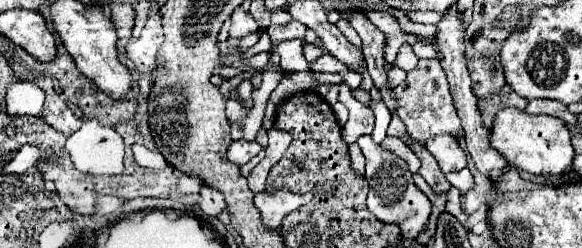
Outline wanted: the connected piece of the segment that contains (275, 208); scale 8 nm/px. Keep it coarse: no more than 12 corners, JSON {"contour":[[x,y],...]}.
{"contour":[[285,190],[255,194],[255,206],[263,224],[280,230],[291,210],[307,198]]}

